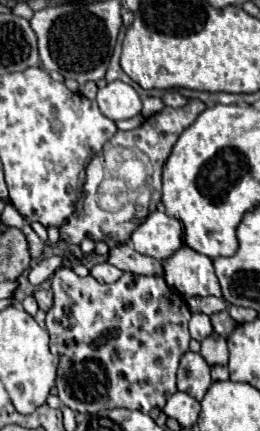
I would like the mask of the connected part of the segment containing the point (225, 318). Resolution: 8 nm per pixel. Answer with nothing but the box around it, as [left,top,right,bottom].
[210,310,236,338]

